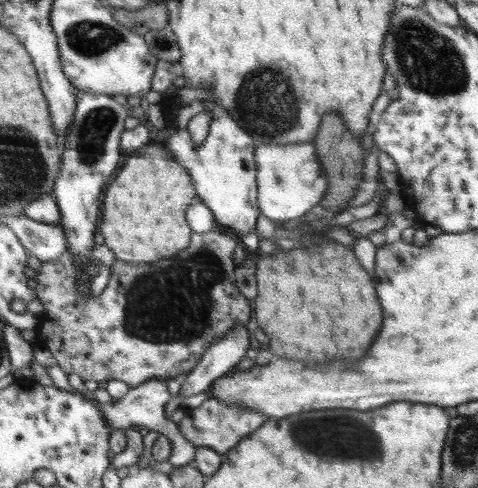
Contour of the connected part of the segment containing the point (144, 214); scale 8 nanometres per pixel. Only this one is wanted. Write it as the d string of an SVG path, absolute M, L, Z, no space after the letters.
M146 146L144 154L132 154L125 161L108 186L100 234L116 259L130 264L151 263L188 248L192 230L184 214L197 192L187 167L172 158L156 146Z

